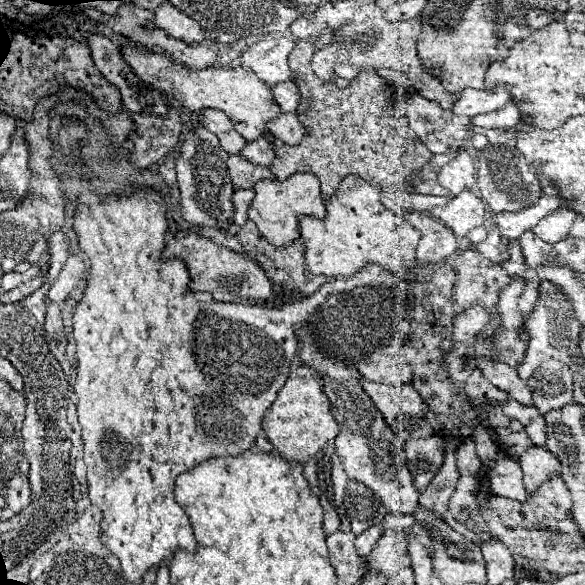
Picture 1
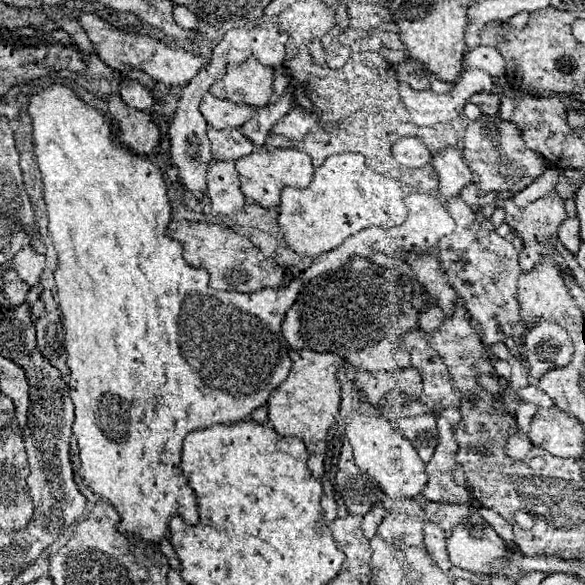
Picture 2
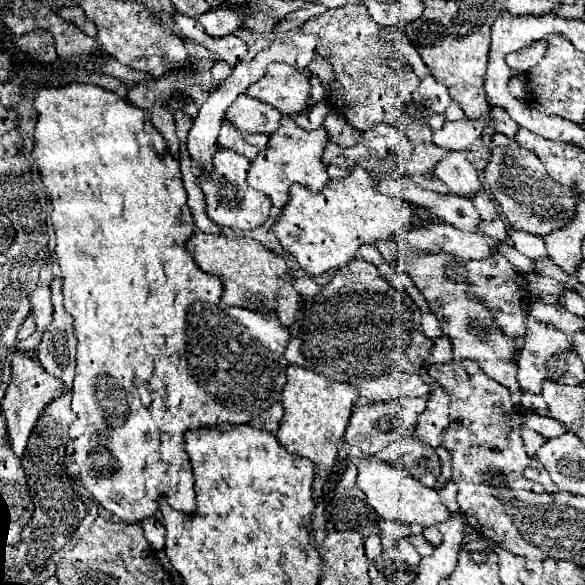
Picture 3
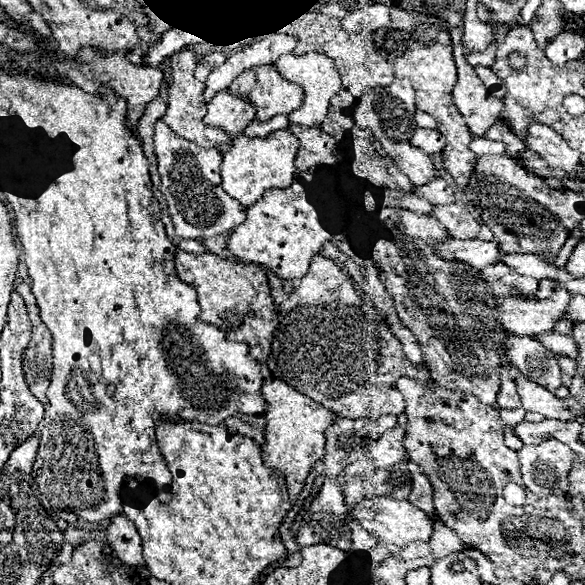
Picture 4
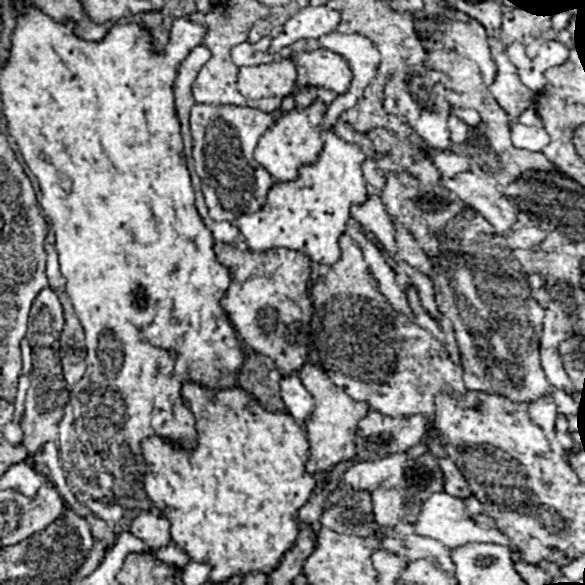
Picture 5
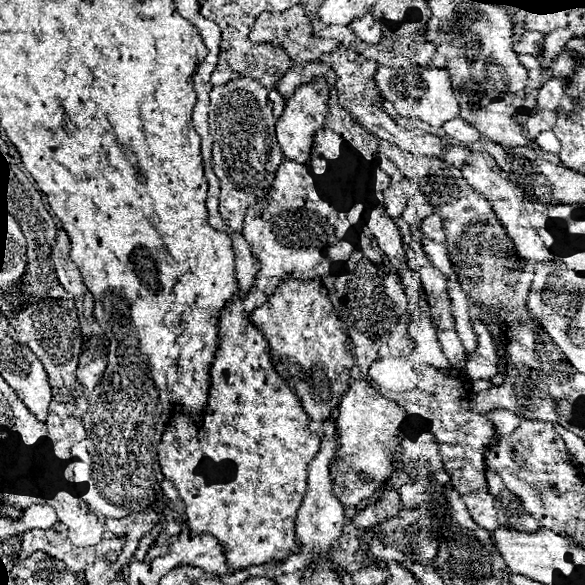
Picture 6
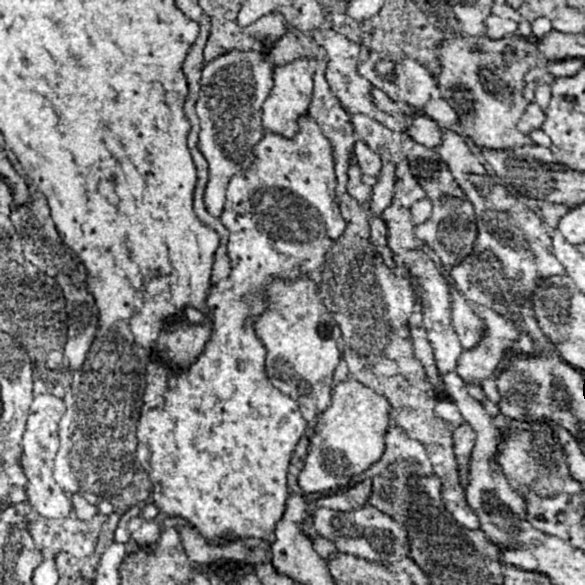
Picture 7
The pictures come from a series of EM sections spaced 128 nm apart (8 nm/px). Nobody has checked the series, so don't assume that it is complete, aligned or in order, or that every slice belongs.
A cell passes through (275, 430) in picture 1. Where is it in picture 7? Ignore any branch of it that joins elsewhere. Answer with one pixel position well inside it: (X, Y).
(351, 436)

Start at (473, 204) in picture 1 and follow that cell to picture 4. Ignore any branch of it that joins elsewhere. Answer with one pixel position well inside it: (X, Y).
(388, 112)

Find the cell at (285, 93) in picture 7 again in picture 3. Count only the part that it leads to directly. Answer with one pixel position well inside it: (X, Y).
(294, 156)

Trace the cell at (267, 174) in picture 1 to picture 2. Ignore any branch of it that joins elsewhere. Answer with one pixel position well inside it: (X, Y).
(228, 145)

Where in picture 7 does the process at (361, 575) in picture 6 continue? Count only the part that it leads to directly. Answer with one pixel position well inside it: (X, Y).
(326, 549)

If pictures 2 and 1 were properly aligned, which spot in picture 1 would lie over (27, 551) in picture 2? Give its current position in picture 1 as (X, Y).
(21, 554)

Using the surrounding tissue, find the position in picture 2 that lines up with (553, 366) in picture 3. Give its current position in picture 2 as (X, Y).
(548, 336)

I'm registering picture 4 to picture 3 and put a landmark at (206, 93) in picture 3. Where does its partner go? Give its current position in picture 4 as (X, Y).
(172, 107)

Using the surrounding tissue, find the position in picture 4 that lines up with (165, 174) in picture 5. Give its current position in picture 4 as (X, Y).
(133, 189)

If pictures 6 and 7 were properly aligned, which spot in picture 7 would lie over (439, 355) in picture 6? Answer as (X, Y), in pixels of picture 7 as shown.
(420, 347)

